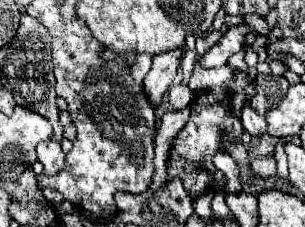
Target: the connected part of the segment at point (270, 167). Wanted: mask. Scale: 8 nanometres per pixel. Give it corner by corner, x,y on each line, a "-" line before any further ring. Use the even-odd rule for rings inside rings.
266,155
266,157
254,159
250,163
250,171
252,171
254,177
260,177
260,179
274,177
274,173
276,173
276,159
274,159
274,155

